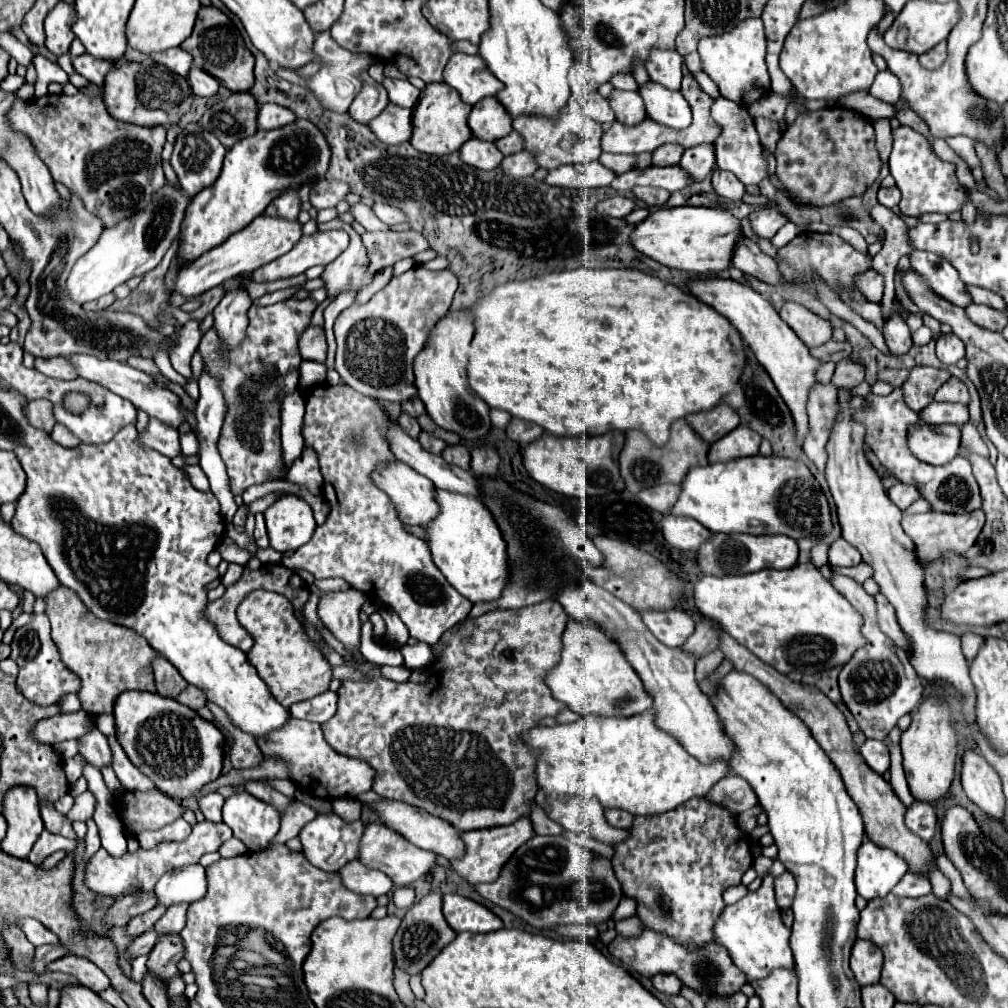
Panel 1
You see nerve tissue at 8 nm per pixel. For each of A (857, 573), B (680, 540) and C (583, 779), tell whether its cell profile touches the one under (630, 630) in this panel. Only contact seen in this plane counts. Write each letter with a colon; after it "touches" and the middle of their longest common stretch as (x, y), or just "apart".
A: apart
B: apart
C: touches (683, 745)

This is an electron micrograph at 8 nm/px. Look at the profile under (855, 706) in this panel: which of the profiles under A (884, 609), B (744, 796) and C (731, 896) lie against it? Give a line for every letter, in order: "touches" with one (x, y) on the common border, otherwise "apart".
A: touches (879, 626)
B: apart
C: apart

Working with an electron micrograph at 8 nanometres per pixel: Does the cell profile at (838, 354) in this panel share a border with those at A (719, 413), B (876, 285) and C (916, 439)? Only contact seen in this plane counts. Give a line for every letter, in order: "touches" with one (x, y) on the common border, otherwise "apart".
A: apart
B: apart
C: apart

